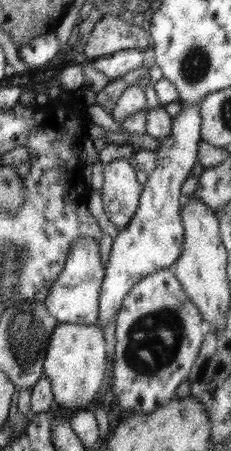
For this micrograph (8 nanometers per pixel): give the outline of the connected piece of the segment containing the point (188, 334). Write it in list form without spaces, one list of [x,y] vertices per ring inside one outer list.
[[[165,268],[130,289],[114,324],[116,352],[110,382],[113,403],[127,414],[151,413],[169,403],[177,387],[188,379],[208,334],[205,318],[187,297],[173,270]]]

